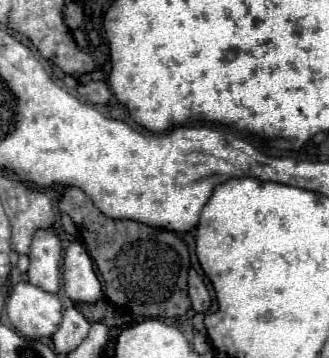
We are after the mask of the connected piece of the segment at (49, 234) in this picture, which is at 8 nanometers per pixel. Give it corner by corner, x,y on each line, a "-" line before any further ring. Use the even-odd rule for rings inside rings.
39,229
33,237
29,251
29,281
47,293
59,291
59,263
61,239
55,229

